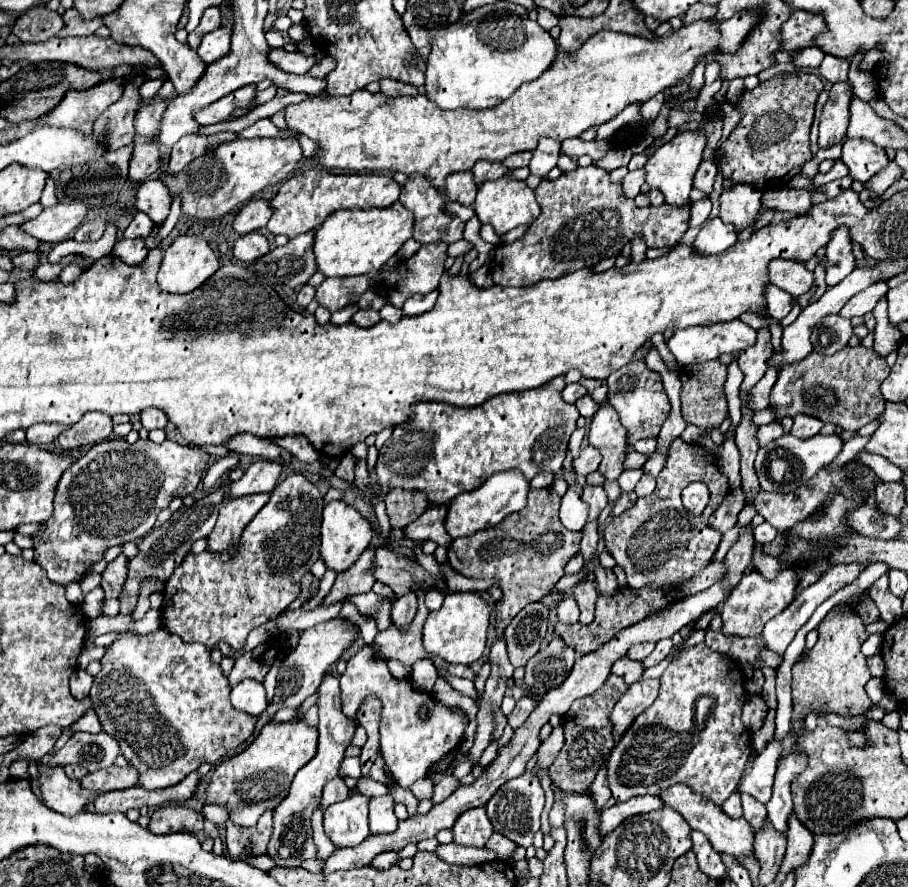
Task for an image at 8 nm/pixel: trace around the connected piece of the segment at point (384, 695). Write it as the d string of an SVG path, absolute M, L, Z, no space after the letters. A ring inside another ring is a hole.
M373 643L363 645L347 661L345 673L339 677L341 679L341 703L343 703L345 717L349 717L355 725L359 725L357 713L365 699L377 697L383 703L381 725L379 725L381 757L385 759L393 775L393 781L399 787L409 789L417 779L425 777L439 759L443 759L447 753L451 753L459 745L463 737L463 729L467 725L467 717L465 713L453 713L453 709L433 701L431 695L425 695L419 689L413 689L413 685L407 679L395 679L387 663L389 663L387 659L379 657L377 647ZM421 705L431 707L427 721L421 721L417 717L417 711Z

